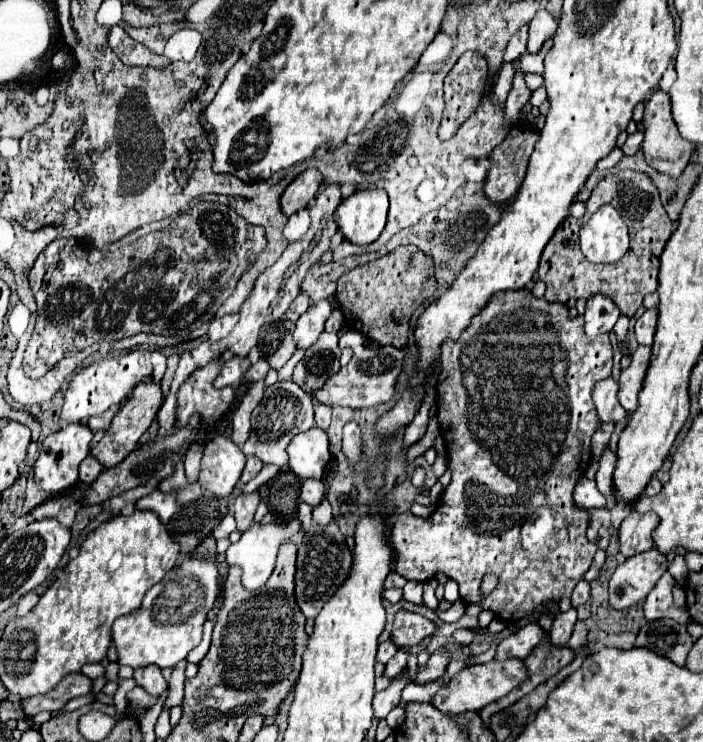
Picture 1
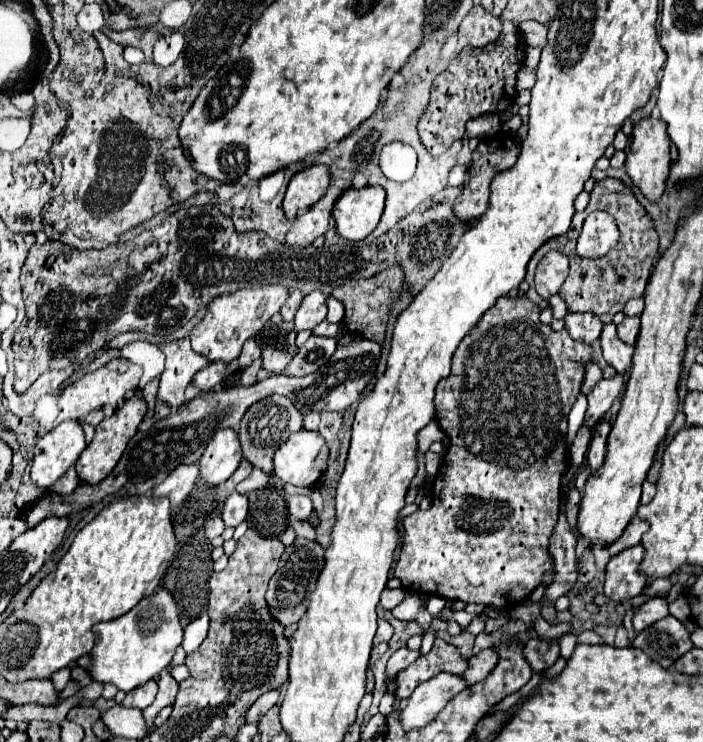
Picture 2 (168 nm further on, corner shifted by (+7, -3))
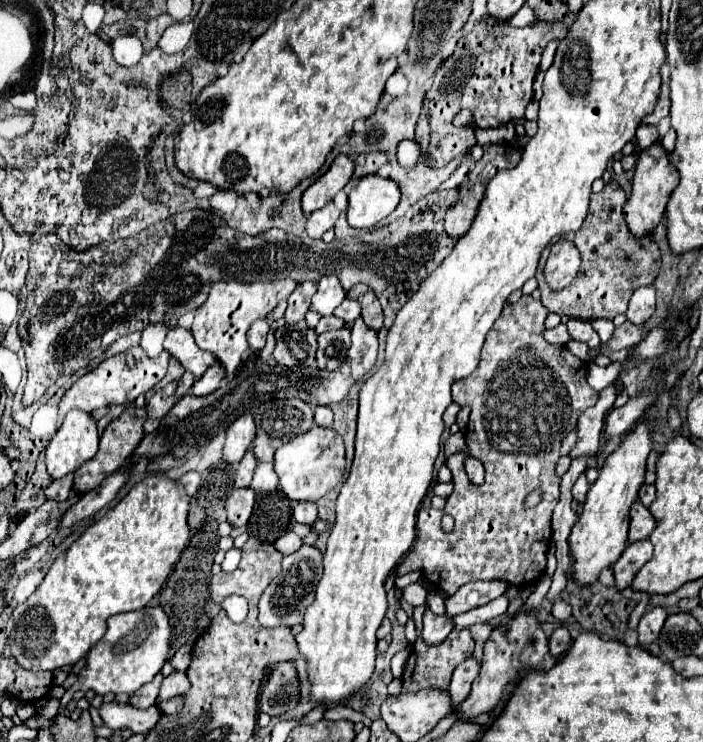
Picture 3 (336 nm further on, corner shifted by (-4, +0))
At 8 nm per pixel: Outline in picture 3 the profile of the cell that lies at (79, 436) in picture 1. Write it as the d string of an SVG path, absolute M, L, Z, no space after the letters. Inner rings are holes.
M71 410L47 444L45 462L49 476L57 480L69 472L75 472L83 462L97 454L97 448L99 436L93 416L81 410Z

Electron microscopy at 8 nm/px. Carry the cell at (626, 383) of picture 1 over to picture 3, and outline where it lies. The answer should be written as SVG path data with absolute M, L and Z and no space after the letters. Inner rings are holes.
M609 384L607 388L603 388L599 392L599 400L595 406L587 408L581 416L579 416L579 424L577 424L577 432L579 432L579 440L575 444L575 448L571 450L571 458L577 456L585 456L585 454L597 454L599 444L601 444L601 432L603 432L603 424L605 424L605 416L609 410L613 410L613 402L617 398L617 386Z

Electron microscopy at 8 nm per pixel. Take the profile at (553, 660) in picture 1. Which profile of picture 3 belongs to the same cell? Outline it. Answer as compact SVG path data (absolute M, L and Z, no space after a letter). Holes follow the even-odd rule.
M561 626L561 628L555 630L555 632L551 634L551 638L549 638L549 652L551 652L553 656L559 656L559 654L565 652L565 648L569 646L569 642L571 642L571 636L569 636L569 632Z

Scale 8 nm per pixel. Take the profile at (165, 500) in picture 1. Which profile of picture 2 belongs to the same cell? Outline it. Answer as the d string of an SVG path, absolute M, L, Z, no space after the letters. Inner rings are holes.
M180 465L160 485L154 487L154 495L168 497L172 507L178 507L188 497L188 493L192 491L196 477L198 477L196 465Z

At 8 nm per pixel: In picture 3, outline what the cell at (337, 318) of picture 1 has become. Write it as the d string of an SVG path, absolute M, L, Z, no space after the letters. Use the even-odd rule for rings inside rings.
M325 316L317 324L317 334L327 332L327 330L335 330L335 328L343 328L343 326L345 326L345 322L341 318L337 318L337 316Z

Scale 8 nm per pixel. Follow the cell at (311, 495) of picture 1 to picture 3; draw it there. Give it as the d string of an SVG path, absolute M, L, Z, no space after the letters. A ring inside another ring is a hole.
M299 502L293 508L293 520L301 524L313 524L317 520L317 504L315 502Z

